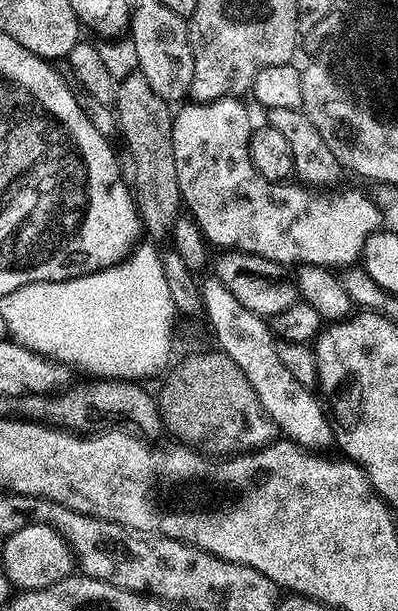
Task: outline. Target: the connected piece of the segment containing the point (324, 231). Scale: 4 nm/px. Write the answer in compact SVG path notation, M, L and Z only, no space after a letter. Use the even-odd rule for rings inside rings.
M235 96L220 97L213 101L196 101L188 105L184 103L175 110L172 119L172 142L174 143L174 163L176 164L176 174L178 175L178 187L180 188L180 199L183 208L187 210L191 218L196 221L198 227L205 240L213 246L220 246L226 251L239 251L242 253L253 253L259 257L265 257L271 261L278 261L281 265L291 266L291 261L295 263L303 263L305 265L323 265L325 267L348 267L361 260L364 244L371 233L377 232L381 228L382 218L380 216L380 208L376 206L375 200L371 196L368 197L364 193L359 193L356 189L348 189L345 193L338 193L334 197L332 195L312 195L316 197L308 197L309 190L301 187L299 184L293 183L277 183L275 181L267 181L262 179L262 175L258 175L258 171L254 167L254 163L250 159L250 151L248 144L252 138L252 130L254 122L248 114L248 109L243 105L243 100L237 99Z

